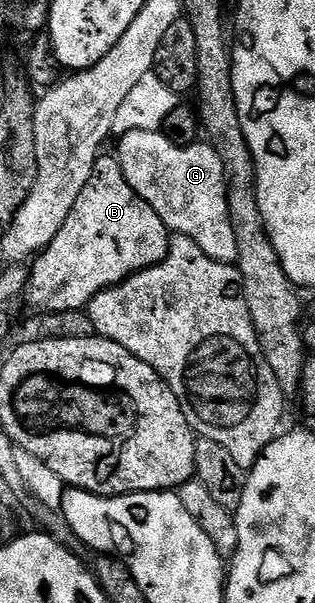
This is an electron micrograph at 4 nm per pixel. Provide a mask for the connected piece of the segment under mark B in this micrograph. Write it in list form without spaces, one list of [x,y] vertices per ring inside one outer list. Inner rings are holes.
[[[101,155],[94,163],[92,177],[86,183],[86,187],[82,187],[82,195],[78,195],[78,203],[74,203],[74,211],[70,211],[66,223],[62,223],[62,231],[58,231],[58,235],[54,235],[54,239],[45,247],[44,252],[39,254],[39,256],[31,262],[31,273],[29,275],[26,301],[29,301],[34,308],[40,309],[39,311],[43,311],[44,313],[84,309],[102,291],[106,291],[115,285],[121,285],[121,283],[123,283],[127,277],[132,276],[133,273],[141,273],[143,269],[148,269],[150,266],[159,263],[168,253],[169,240],[170,230],[162,223],[162,219],[154,211],[154,207],[150,207],[150,203],[143,201],[143,199],[132,190],[130,183],[126,183],[126,175],[122,175],[122,167],[120,166],[119,160],[117,160],[115,156],[108,157],[108,155]]]

